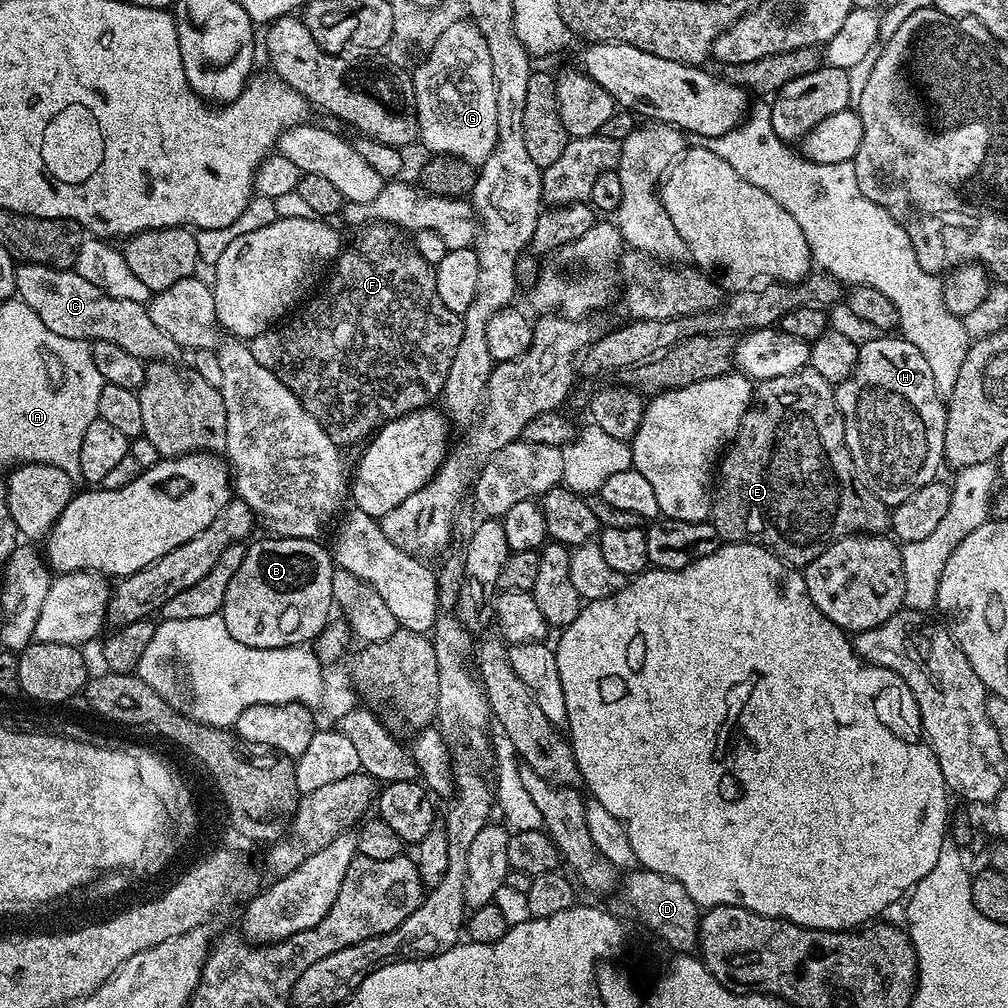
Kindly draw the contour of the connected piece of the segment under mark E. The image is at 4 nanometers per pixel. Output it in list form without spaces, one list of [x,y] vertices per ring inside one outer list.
[[[810,366],[798,370],[794,374],[782,374],[782,378],[770,378],[761,380],[755,385],[752,405],[748,408],[748,413],[742,418],[740,428],[736,431],[736,439],[729,443],[722,459],[718,464],[718,483],[714,488],[712,498],[712,514],[710,523],[718,530],[721,541],[729,544],[758,544],[769,552],[776,553],[781,560],[792,566],[803,566],[809,564],[818,554],[822,554],[828,549],[828,545],[833,544],[832,532],[836,532],[836,539],[841,540],[843,536],[851,536],[857,533],[860,524],[866,522],[859,510],[860,501],[856,500],[855,492],[851,488],[851,475],[855,471],[852,462],[852,455],[846,446],[846,430],[844,429],[844,419],[836,405],[836,393],[834,385],[826,382],[822,374],[818,374]]]

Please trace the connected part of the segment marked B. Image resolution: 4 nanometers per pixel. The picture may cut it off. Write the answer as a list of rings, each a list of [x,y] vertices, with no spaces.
[[[268,538],[257,544],[249,543],[246,547],[246,558],[242,558],[242,566],[234,570],[234,578],[230,578],[230,586],[226,586],[226,598],[222,615],[226,622],[226,630],[242,646],[255,648],[295,648],[315,641],[320,631],[330,622],[334,601],[332,599],[331,580],[334,571],[332,553],[327,547],[320,545],[319,539],[303,540],[302,538]]]

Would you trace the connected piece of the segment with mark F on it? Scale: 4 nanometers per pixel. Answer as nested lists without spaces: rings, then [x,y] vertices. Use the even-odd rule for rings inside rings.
[[[369,222],[357,232],[356,241],[336,257],[328,285],[303,305],[304,313],[285,319],[250,341],[254,359],[300,399],[338,446],[359,445],[387,420],[429,407],[444,391],[464,325],[461,313],[447,308],[438,295],[435,267],[403,240],[401,229]]]

